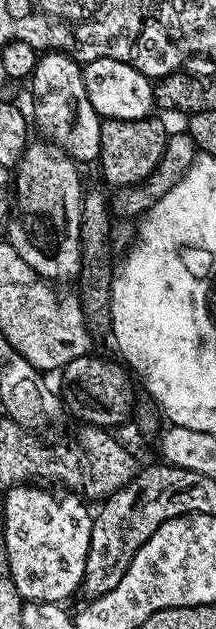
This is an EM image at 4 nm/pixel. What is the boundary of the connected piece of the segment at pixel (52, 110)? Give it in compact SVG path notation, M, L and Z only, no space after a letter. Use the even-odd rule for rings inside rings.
M42 54L38 58L37 68L31 76L32 83L37 100L33 103L31 119L36 130L38 127L43 138L50 139L54 143L52 146L58 152L64 153L72 160L96 160L101 154L101 124L103 120L87 97L82 64L69 55Z

